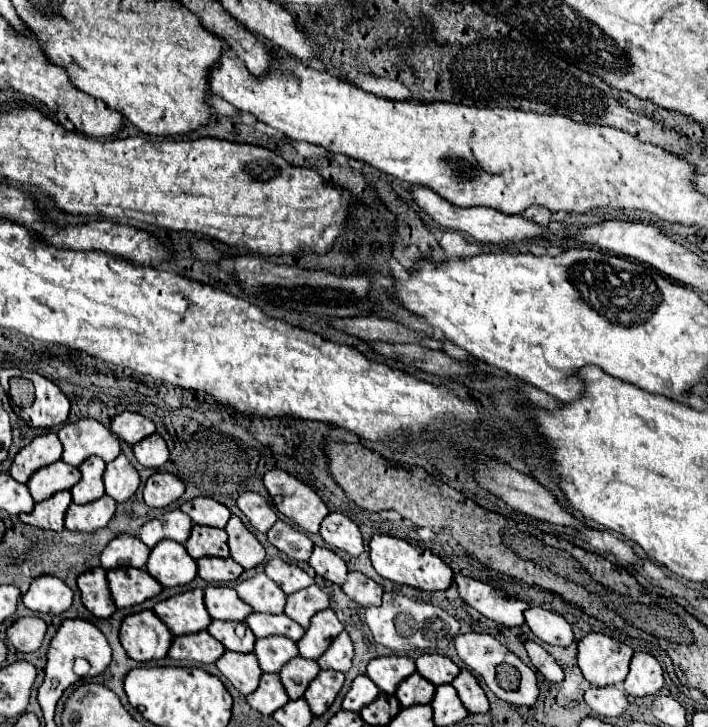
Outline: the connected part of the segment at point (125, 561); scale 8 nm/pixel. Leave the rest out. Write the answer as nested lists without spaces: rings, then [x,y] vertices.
[[[119,535],[101,553],[101,567],[103,569],[117,569],[117,567],[145,567],[149,559],[149,547],[141,543],[141,539],[133,535]]]

